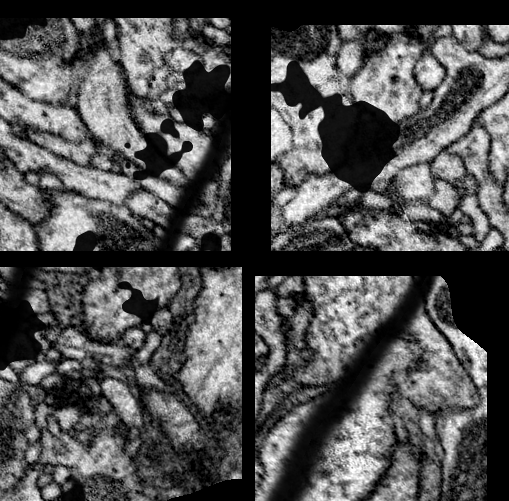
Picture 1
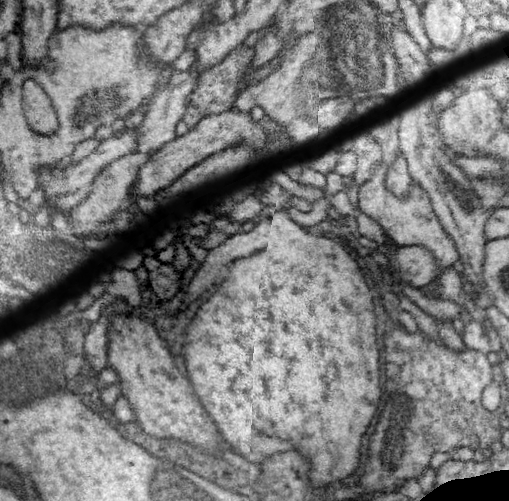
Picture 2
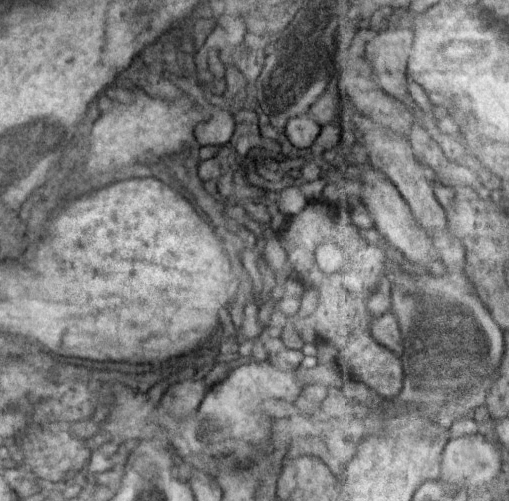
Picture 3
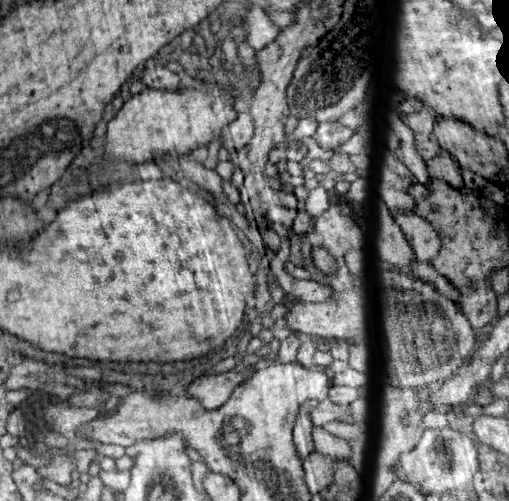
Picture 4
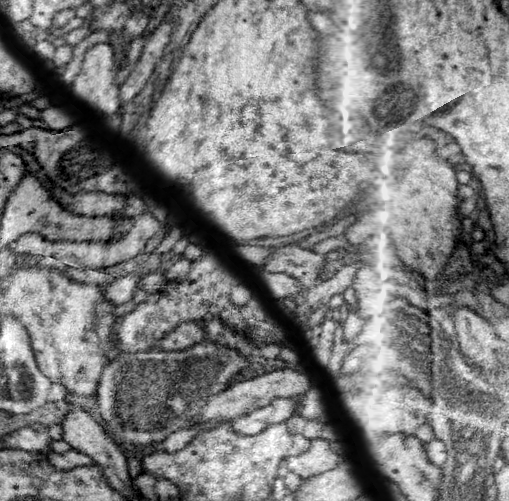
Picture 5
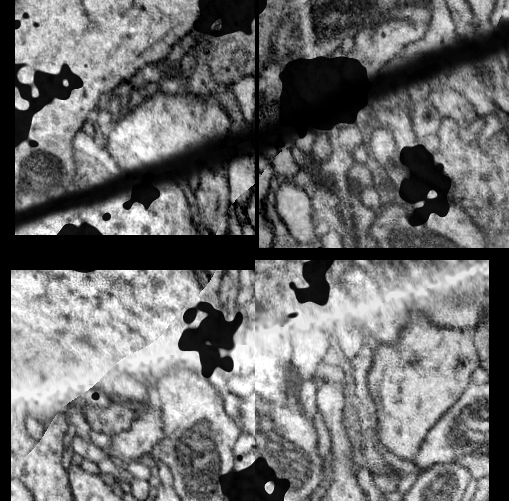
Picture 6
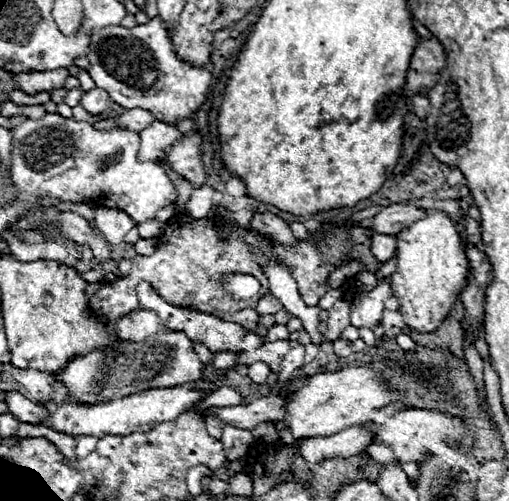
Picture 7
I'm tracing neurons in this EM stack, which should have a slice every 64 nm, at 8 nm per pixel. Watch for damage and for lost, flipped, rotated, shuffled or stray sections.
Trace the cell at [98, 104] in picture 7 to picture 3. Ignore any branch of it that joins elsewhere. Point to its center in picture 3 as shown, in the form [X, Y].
[209, 497]

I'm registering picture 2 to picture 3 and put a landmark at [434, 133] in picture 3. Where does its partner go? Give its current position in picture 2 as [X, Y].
[125, 132]

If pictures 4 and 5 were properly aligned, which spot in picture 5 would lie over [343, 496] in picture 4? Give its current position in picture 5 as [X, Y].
[48, 217]

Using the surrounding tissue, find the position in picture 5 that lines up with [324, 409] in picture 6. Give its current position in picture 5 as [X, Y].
[108, 224]

